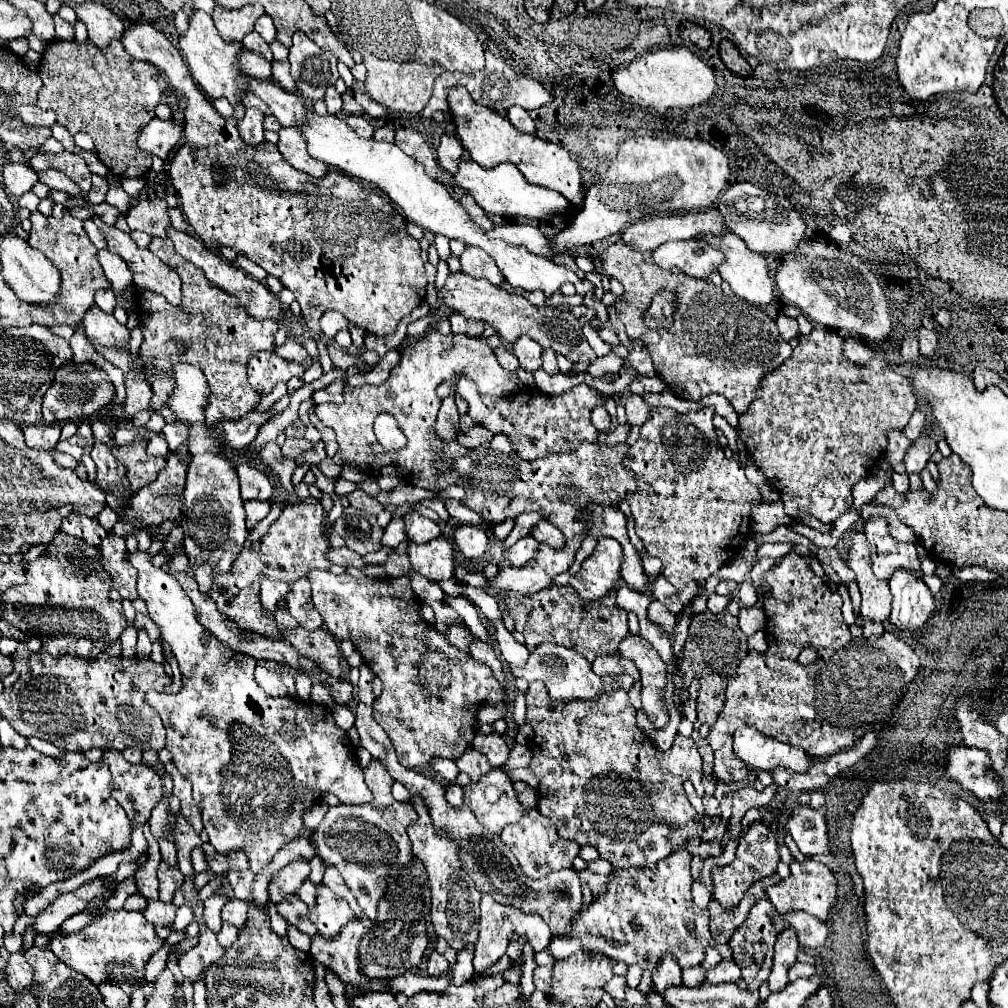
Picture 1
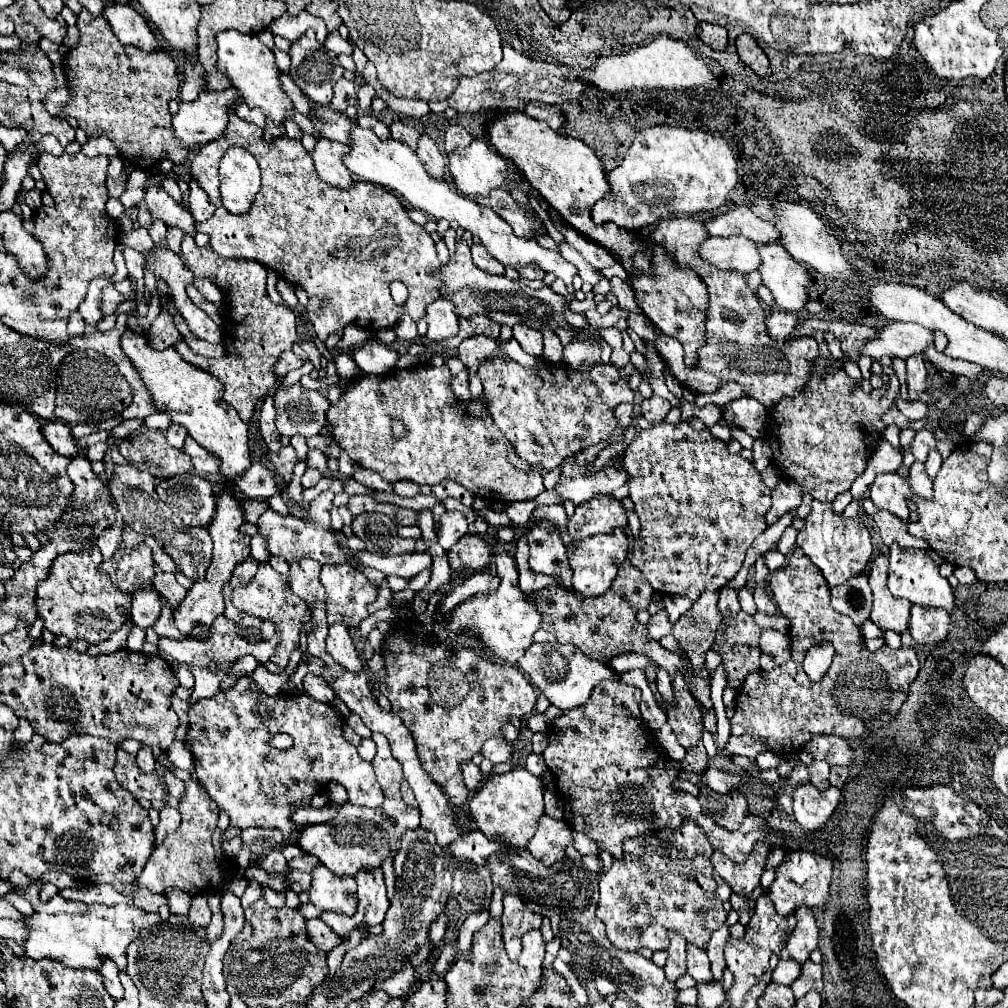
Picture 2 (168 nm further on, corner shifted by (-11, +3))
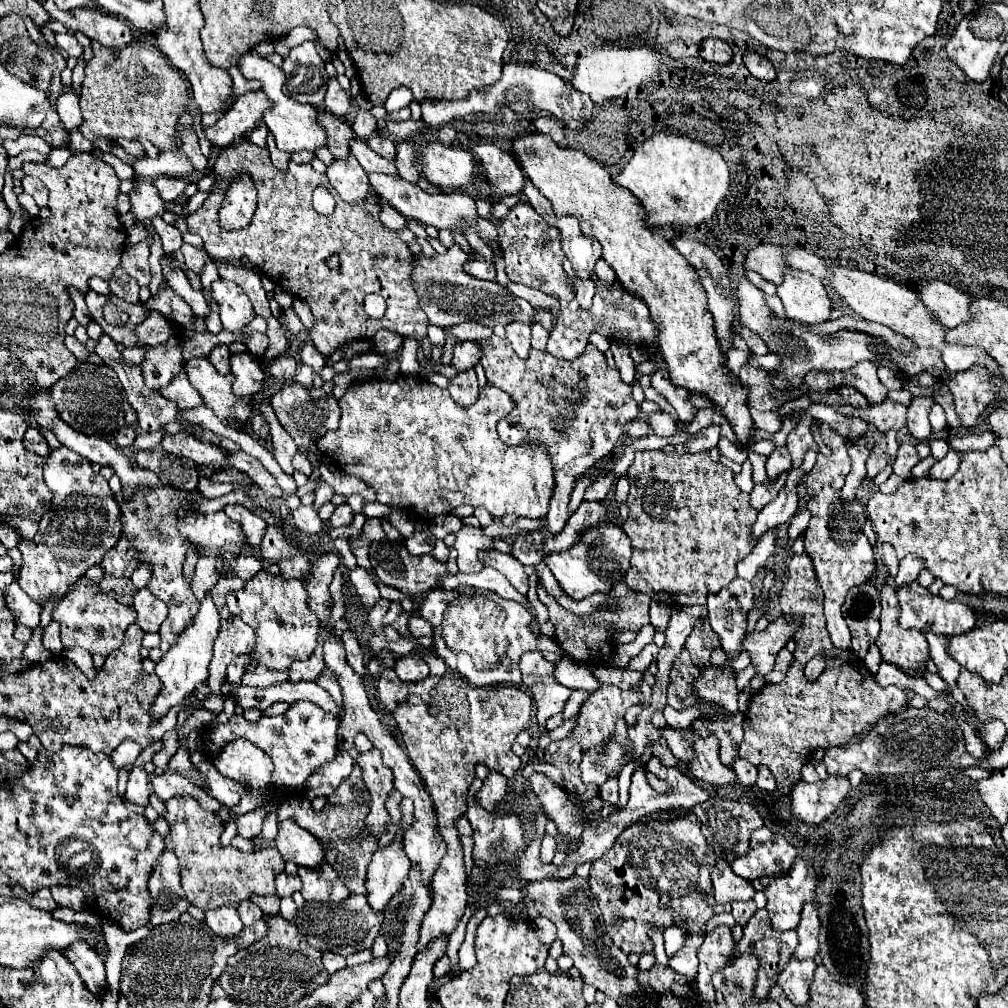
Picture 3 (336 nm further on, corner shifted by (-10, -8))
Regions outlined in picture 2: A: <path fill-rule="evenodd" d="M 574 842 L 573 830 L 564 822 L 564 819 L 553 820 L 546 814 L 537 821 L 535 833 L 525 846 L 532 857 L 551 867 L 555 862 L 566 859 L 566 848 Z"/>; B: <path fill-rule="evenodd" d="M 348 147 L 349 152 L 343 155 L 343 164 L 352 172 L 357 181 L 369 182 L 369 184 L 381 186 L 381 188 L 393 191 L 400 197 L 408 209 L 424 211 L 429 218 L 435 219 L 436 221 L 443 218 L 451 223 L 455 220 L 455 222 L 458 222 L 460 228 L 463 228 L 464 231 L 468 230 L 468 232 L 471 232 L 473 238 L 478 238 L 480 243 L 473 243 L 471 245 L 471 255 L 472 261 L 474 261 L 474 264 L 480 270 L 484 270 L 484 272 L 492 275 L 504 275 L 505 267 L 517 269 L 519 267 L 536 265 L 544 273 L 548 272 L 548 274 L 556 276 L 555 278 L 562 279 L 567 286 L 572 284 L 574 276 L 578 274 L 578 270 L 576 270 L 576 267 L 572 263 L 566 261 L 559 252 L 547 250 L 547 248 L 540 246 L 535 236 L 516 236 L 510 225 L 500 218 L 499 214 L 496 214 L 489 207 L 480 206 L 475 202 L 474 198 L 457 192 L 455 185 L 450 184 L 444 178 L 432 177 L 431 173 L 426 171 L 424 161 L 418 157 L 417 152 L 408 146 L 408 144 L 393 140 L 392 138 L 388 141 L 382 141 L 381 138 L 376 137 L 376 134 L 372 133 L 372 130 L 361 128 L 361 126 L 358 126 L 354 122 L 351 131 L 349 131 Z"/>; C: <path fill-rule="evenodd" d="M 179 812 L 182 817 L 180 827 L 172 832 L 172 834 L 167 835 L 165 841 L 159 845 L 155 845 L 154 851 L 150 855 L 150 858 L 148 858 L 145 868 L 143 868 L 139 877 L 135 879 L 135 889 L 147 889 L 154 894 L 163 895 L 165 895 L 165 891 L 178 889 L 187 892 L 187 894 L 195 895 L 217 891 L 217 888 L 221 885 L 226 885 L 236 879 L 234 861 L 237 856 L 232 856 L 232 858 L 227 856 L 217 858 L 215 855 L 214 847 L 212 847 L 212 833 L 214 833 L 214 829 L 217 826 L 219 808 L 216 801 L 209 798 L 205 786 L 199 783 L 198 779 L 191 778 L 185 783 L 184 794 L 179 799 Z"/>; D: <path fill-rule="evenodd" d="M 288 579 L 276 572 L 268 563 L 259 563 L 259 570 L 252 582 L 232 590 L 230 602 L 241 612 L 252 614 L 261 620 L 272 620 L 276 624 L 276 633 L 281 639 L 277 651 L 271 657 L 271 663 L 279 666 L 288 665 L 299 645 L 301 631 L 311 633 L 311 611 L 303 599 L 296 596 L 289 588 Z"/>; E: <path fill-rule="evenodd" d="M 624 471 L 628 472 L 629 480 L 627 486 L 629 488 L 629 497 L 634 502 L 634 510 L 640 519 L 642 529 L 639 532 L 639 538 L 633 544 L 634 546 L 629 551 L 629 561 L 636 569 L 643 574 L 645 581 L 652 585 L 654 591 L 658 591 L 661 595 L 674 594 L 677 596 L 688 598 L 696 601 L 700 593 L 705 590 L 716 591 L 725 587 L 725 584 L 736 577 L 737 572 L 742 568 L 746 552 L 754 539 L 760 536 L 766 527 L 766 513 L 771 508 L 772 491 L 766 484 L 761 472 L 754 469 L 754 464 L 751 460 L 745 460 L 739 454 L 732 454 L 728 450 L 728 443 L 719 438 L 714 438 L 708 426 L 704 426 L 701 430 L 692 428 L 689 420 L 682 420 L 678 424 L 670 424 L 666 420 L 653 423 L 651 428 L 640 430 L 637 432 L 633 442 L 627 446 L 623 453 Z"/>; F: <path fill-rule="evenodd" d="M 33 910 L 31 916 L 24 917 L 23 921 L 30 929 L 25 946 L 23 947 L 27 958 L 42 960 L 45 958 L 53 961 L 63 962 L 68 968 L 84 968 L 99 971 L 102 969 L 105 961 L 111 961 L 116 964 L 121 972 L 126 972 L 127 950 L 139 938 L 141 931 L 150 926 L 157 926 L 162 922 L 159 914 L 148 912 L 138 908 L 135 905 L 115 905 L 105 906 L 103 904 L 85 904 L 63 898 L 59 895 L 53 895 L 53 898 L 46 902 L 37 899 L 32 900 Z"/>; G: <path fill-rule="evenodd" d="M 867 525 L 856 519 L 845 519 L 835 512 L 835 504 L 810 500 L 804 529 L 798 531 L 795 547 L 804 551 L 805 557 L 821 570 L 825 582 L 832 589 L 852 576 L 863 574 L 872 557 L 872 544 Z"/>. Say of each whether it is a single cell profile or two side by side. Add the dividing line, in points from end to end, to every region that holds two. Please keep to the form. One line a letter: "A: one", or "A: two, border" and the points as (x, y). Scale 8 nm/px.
A: one
B: two, border (480, 242), (493, 257), (505, 266)
C: one
D: one
E: one
F: one
G: one

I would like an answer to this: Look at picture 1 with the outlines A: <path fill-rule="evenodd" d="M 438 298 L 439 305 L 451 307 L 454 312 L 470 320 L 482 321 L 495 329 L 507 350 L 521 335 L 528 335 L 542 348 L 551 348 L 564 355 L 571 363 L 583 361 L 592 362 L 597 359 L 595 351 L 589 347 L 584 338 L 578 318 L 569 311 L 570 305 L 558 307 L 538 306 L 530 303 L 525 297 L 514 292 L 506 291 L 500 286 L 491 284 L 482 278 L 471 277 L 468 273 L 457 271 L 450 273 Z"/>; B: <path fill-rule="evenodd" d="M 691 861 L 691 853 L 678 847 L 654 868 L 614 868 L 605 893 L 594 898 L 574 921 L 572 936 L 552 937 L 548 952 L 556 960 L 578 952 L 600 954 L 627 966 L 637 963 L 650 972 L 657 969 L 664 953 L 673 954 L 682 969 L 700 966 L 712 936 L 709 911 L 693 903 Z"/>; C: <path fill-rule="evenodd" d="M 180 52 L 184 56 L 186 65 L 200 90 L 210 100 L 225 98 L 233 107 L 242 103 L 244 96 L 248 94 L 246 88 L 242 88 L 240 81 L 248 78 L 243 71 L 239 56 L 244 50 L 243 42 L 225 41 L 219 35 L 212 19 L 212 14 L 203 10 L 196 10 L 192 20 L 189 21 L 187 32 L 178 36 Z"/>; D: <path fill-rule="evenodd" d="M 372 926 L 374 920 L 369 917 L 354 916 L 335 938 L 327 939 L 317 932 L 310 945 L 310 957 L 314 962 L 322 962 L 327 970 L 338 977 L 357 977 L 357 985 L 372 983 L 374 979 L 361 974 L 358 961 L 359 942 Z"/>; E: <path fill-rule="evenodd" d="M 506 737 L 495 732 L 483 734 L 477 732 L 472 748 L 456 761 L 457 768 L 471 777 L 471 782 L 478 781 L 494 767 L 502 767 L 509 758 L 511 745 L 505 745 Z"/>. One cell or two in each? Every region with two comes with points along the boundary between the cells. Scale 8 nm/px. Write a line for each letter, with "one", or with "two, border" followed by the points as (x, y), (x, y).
A: one
B: one
C: one
D: one
E: two, border (472, 748), (480, 752), (492, 767)

